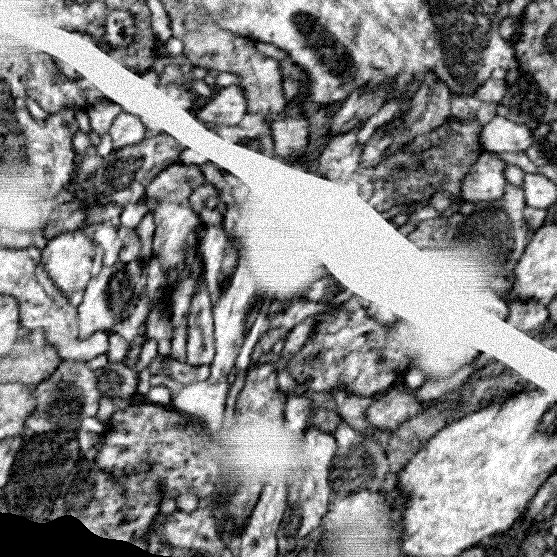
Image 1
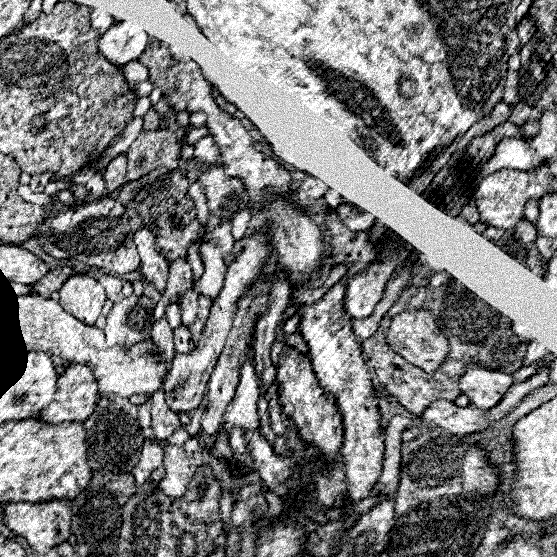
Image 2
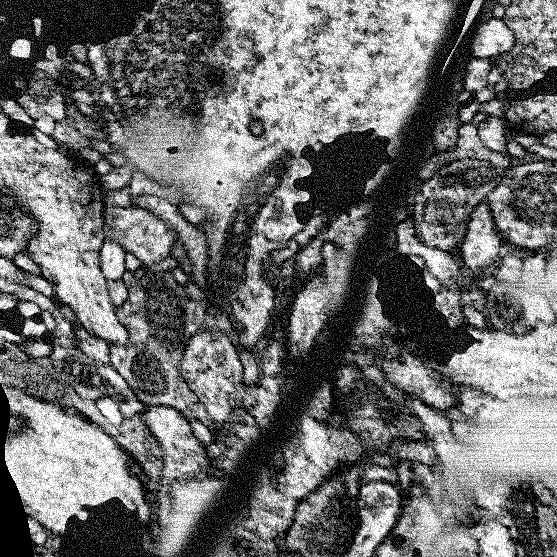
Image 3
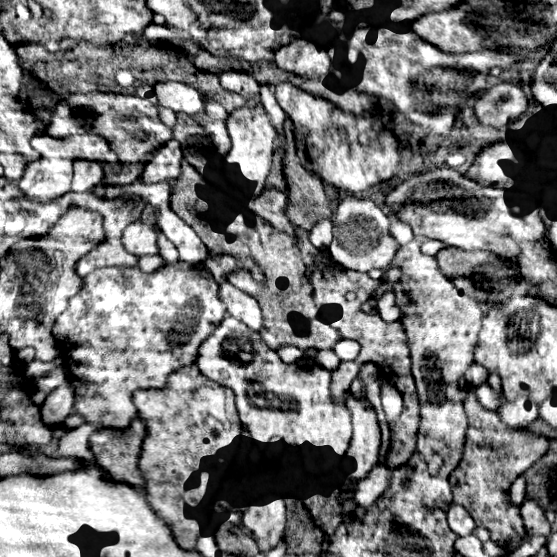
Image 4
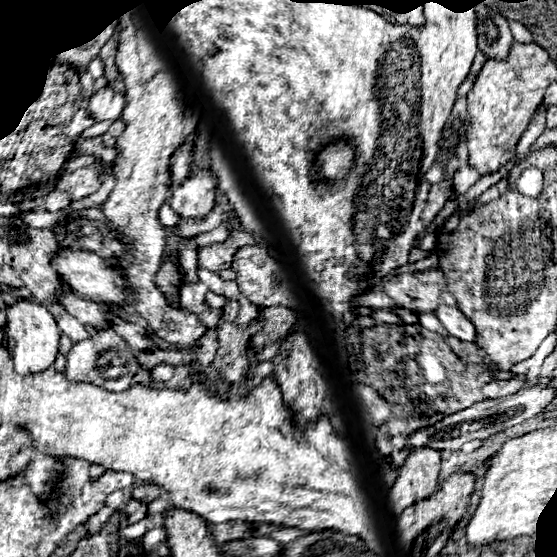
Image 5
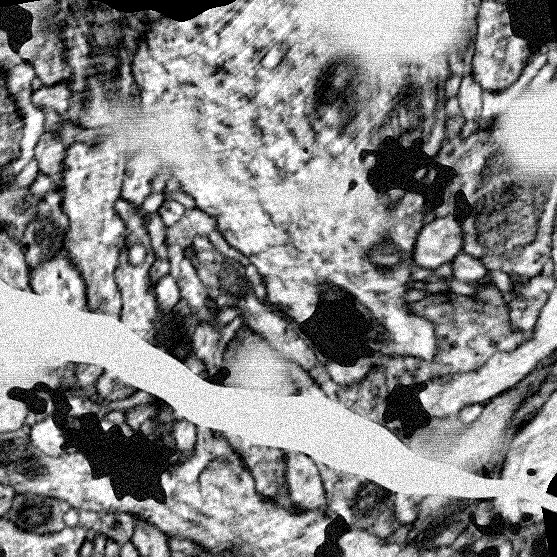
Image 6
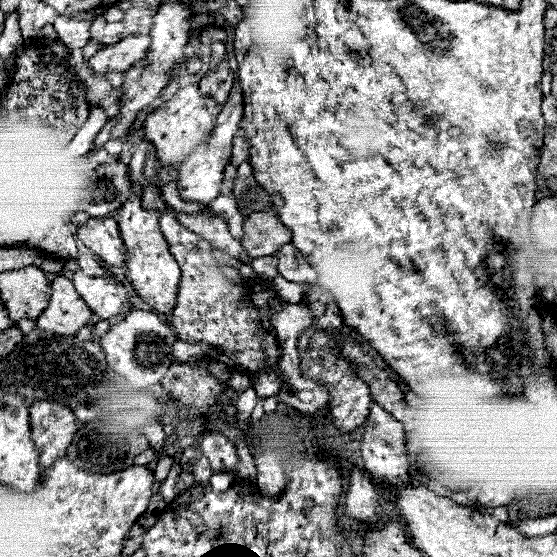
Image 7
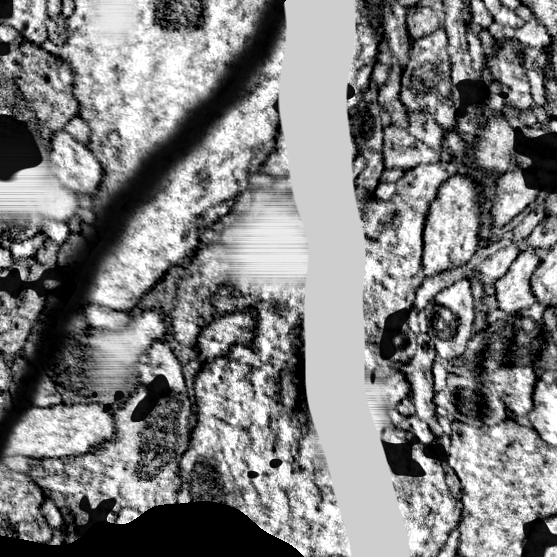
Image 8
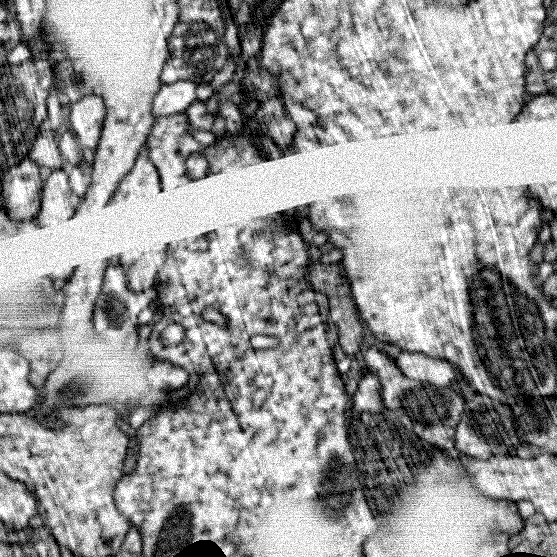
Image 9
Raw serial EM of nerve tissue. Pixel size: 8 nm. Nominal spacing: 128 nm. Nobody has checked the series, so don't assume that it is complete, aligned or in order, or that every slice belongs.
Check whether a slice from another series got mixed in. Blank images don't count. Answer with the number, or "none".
4

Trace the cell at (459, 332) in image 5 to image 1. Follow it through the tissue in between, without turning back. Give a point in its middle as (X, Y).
(541, 192)

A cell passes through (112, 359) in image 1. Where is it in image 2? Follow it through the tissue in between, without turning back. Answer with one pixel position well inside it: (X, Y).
(145, 412)

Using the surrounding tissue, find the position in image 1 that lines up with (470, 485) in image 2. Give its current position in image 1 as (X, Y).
(390, 501)

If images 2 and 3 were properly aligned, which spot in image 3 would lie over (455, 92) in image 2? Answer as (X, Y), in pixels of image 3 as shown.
(205, 131)

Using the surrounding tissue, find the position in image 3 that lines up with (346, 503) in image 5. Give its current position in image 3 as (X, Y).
(309, 469)

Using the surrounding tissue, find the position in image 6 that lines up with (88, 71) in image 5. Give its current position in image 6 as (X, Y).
(24, 69)

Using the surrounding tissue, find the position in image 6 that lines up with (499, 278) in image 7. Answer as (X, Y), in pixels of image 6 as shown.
(396, 284)

